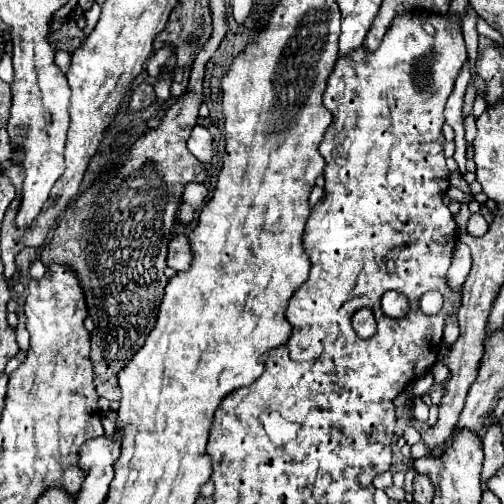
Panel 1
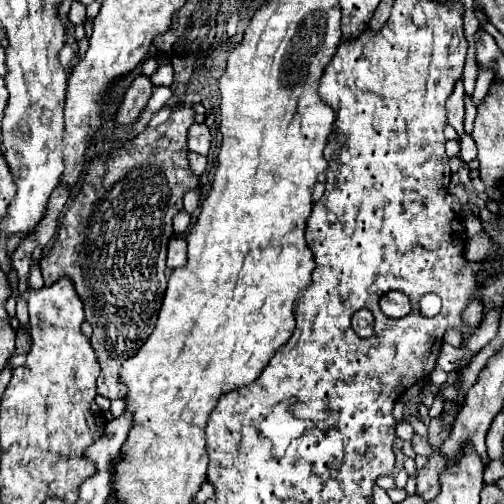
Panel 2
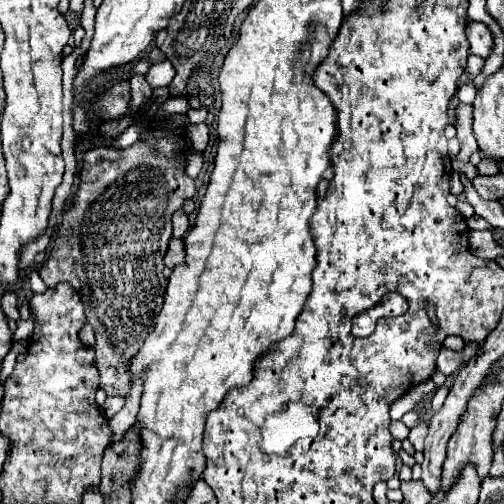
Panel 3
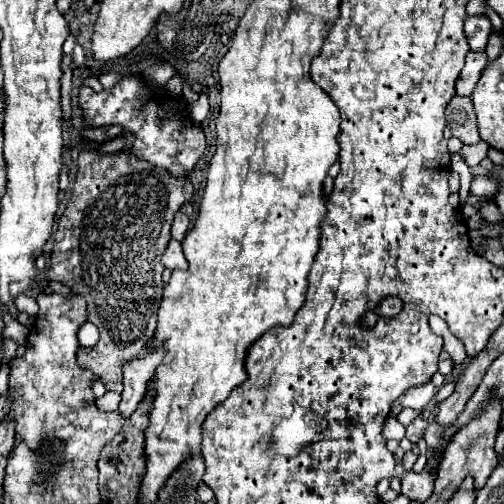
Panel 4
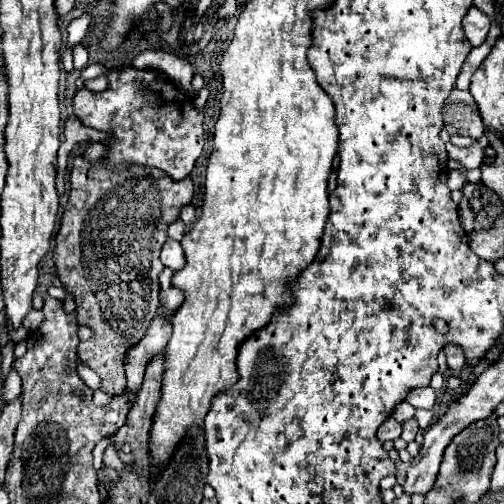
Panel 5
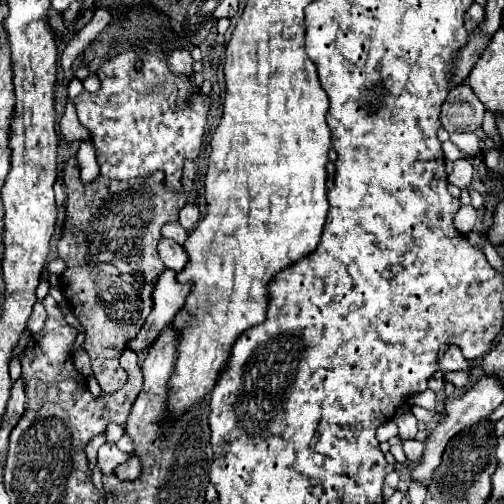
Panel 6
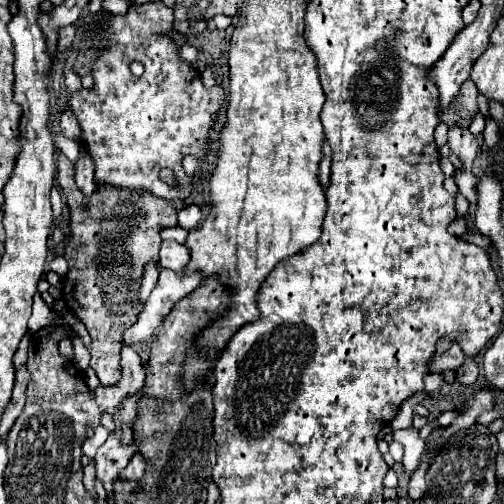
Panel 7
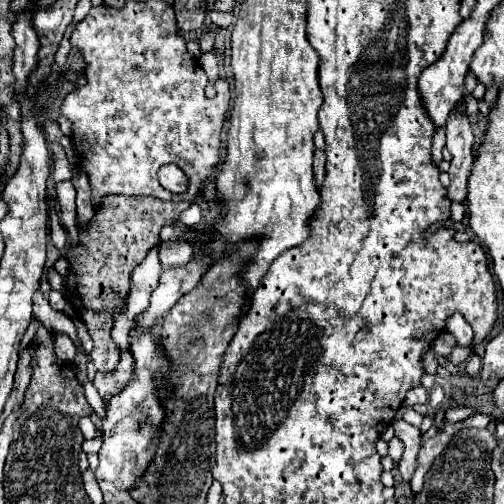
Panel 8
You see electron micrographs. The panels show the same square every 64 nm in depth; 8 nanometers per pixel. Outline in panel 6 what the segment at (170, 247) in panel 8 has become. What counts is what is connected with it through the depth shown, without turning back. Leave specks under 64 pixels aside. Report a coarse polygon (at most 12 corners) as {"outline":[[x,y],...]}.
{"outline":[[174,240],[158,244],[164,266],[180,272],[188,262],[186,250]]}

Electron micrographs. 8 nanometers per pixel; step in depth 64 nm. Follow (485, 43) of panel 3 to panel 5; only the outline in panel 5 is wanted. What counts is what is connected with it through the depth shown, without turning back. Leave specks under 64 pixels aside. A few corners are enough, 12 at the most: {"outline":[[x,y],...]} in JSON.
{"outline":[[476,6],[462,20],[466,38],[480,46],[490,18]]}

